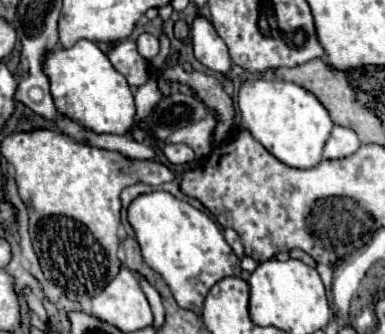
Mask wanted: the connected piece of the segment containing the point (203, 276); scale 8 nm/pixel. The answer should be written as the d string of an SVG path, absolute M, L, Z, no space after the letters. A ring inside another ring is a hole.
M150 191L138 195L128 207L128 223L136 233L136 241L142 245L144 261L160 273L176 303L196 315L202 313L206 293L214 283L242 271L240 259L224 241L218 225L204 211L176 199L172 193Z

